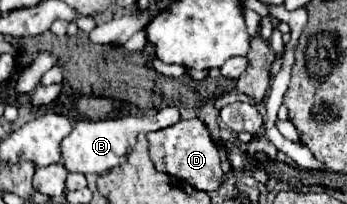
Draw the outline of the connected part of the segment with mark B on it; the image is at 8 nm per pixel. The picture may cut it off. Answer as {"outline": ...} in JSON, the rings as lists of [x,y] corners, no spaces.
{"outline":[[[175,106],[159,110],[155,116],[123,116],[123,118],[109,118],[109,120],[79,120],[73,132],[61,142],[63,150],[63,166],[69,172],[81,174],[103,174],[115,166],[127,162],[127,154],[137,144],[137,136],[141,132],[155,132],[179,122],[179,110]]]}

